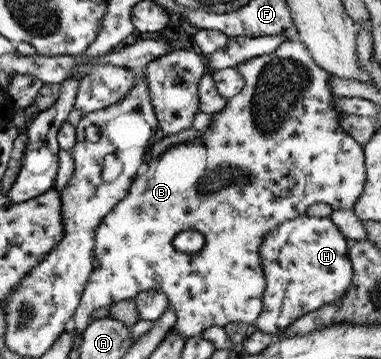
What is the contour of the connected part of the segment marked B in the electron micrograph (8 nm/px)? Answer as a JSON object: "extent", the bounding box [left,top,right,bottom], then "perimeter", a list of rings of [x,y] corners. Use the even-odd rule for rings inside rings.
{"extent":[70,40,365,340],"perimeter":[[[295,40],[282,41],[275,51],[267,55],[260,55],[249,58],[243,62],[235,64],[235,68],[243,78],[243,87],[232,98],[225,101],[225,106],[217,113],[211,113],[211,127],[200,132],[197,139],[185,141],[178,146],[171,146],[157,158],[151,159],[137,173],[131,181],[131,185],[125,197],[113,205],[111,211],[101,218],[101,222],[95,229],[93,246],[93,255],[98,265],[91,270],[87,278],[87,283],[81,292],[81,297],[70,322],[70,326],[78,335],[86,327],[89,315],[94,309],[103,306],[109,306],[123,299],[132,299],[139,292],[153,290],[165,295],[169,304],[173,306],[173,313],[176,320],[173,328],[173,334],[176,334],[181,340],[187,340],[193,337],[200,337],[201,333],[209,327],[221,327],[229,323],[243,322],[248,325],[254,325],[257,315],[261,313],[261,301],[263,289],[265,289],[265,276],[263,268],[259,264],[259,245],[261,239],[277,225],[281,225],[285,219],[295,219],[299,215],[304,215],[306,209],[313,203],[326,203],[331,209],[352,209],[355,200],[361,196],[363,186],[365,186],[365,165],[362,146],[359,145],[349,134],[345,134],[337,123],[337,111],[335,111],[334,95],[329,89],[329,71],[323,71],[313,63],[307,48]],[[188,229],[198,231],[204,237],[204,243],[198,253],[187,255],[185,252],[179,252],[171,246],[171,240],[181,231]]]}

